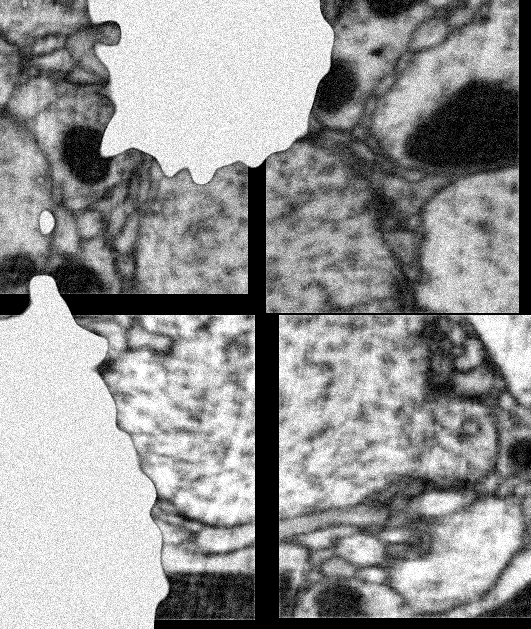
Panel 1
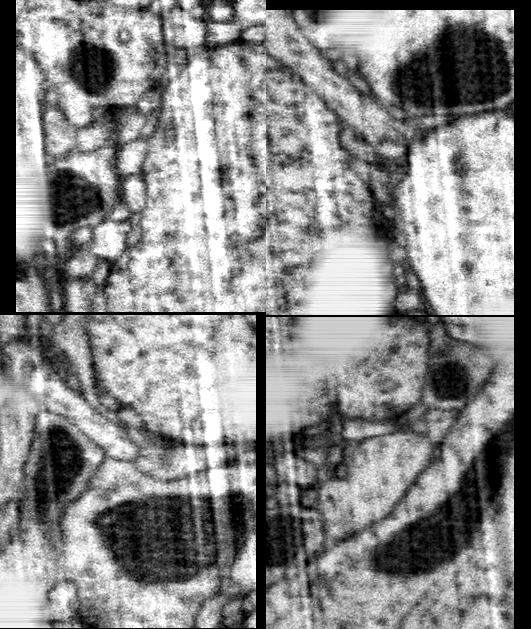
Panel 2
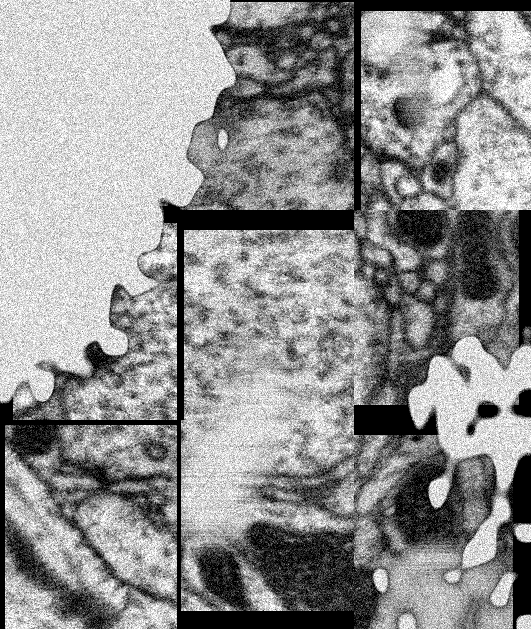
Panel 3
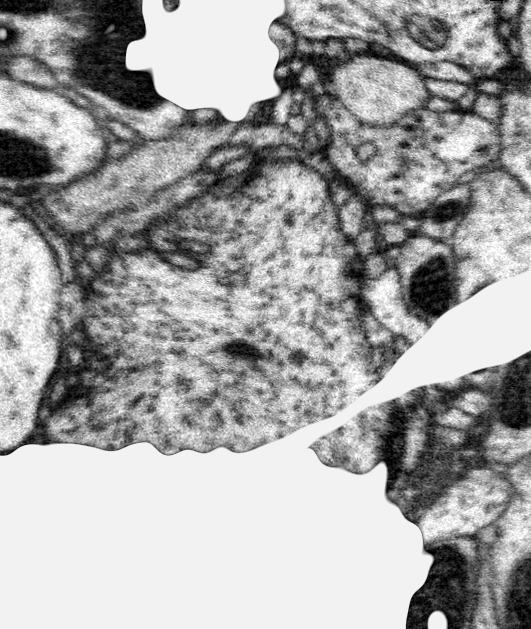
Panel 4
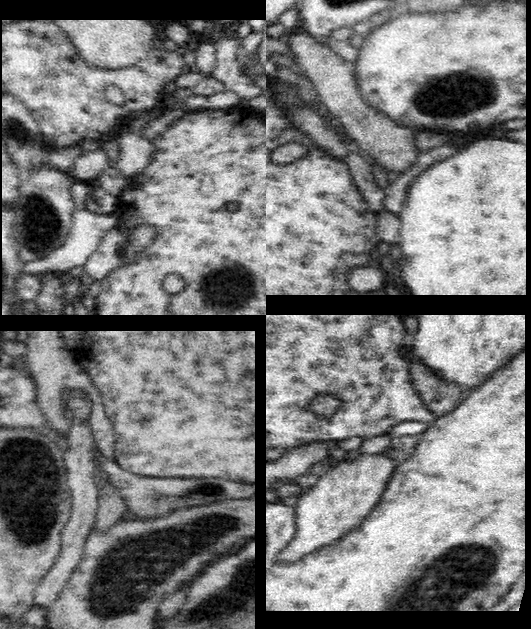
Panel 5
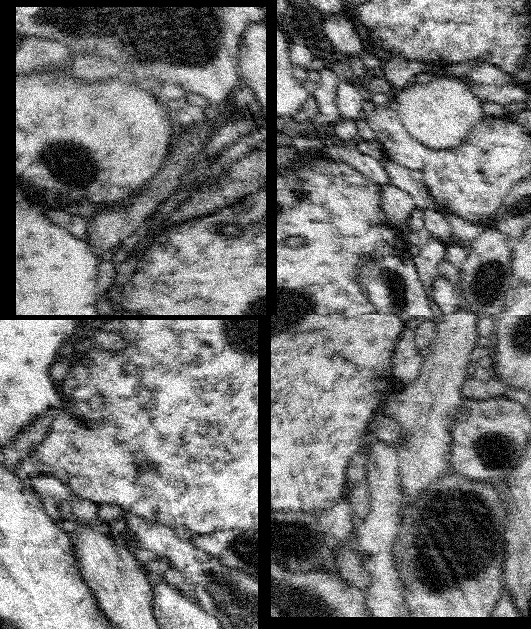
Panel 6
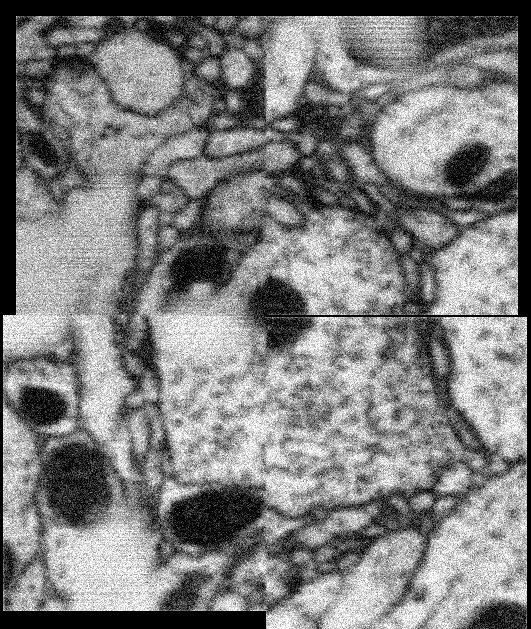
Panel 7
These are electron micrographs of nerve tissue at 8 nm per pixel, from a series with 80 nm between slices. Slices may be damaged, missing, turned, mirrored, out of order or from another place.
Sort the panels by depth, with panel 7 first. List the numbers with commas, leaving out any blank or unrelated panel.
7, 6, 5, 4, 3, 2, 1

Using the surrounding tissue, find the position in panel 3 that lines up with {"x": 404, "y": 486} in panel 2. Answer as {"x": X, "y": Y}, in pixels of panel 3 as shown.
{"x": 95, "y": 547}

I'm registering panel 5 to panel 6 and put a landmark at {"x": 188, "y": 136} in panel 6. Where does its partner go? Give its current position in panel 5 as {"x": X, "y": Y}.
{"x": 334, "y": 67}

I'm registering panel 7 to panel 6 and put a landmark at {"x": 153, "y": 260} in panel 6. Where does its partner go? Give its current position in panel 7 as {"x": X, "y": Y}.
{"x": 381, "y": 249}

